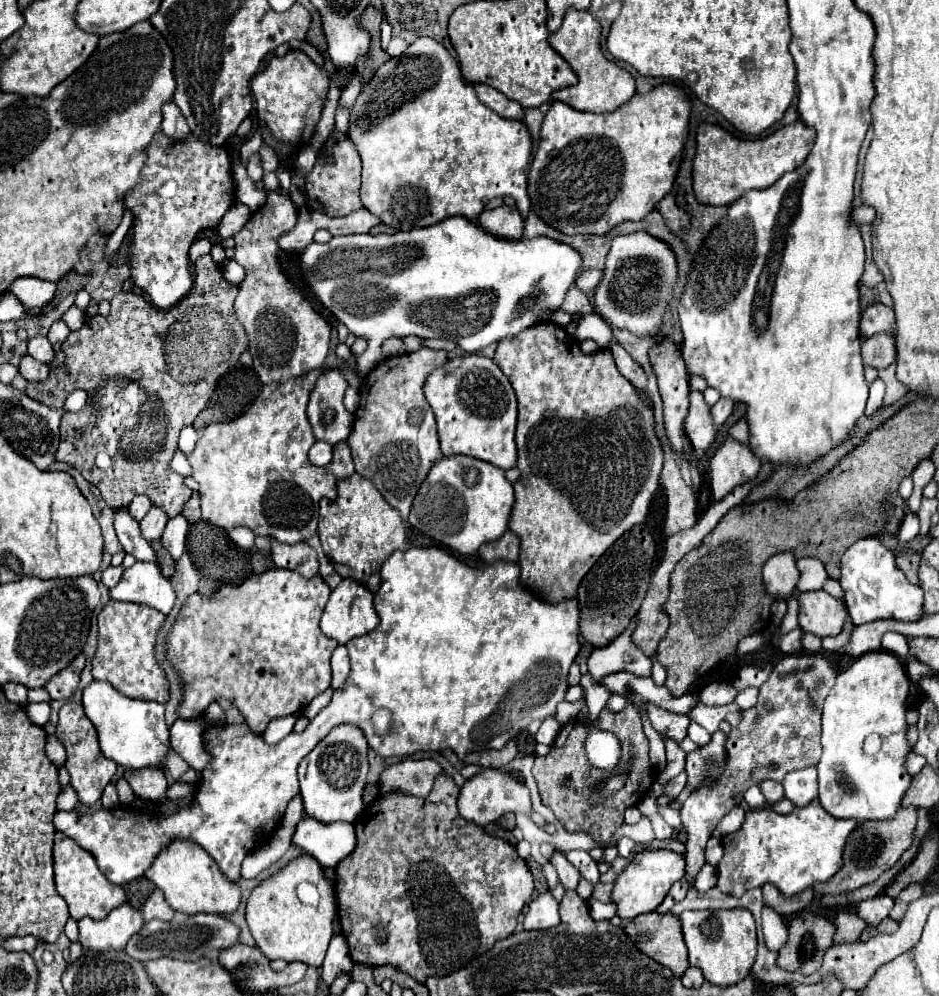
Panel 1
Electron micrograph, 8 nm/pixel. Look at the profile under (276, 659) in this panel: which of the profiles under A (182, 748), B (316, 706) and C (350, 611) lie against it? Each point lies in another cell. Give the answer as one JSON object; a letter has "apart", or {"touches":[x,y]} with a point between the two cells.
{"A":{"touches":[190,719]},"B":{"touches":[316,696]},"C":{"touches":[319,622]}}

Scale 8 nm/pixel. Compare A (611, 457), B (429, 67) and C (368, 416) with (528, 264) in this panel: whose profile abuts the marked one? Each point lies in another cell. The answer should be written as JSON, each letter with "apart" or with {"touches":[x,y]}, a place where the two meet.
{"A":{"touches":[520,332]},"B":{"touches":[437,223]},"C":{"touches":[373,367]}}

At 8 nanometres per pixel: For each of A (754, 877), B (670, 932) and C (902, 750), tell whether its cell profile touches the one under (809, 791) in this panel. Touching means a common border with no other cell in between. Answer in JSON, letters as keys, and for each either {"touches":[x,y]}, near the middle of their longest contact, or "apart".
{"A":{"touches":[807,803]},"B":"apart","C":{"touches":[817,781]}}

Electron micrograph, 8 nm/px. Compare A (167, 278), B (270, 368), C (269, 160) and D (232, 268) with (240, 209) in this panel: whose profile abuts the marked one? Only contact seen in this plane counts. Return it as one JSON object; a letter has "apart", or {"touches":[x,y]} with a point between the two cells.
{"A":{"touches":[224,214]},"B":{"touches":[244,224]},"C":"apart","D":"apart"}

